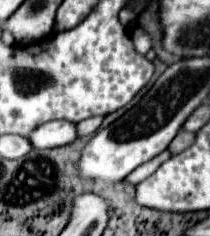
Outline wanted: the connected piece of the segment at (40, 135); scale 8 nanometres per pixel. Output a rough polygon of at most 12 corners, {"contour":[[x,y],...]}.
{"contour":[[53,120],[29,134],[39,150],[77,140],[77,124]]}

